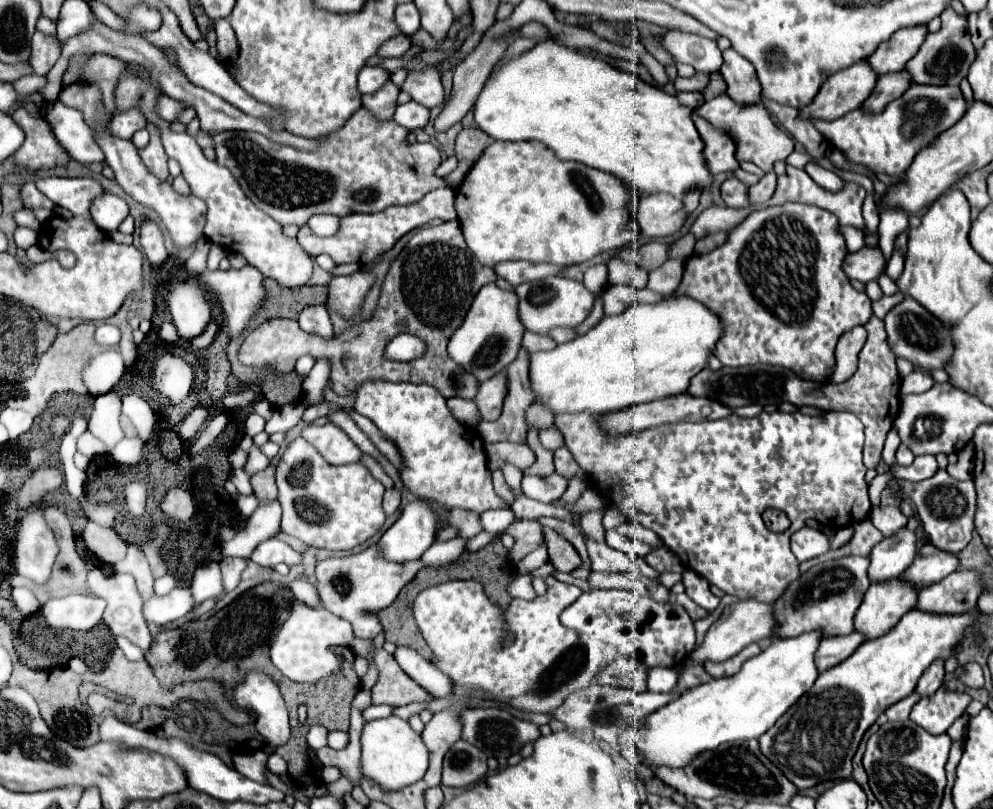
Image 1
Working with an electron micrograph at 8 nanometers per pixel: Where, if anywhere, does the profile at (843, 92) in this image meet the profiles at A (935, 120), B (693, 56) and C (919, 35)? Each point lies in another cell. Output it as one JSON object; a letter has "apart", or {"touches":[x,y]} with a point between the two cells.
{"A":{"touches":[835,118]},"B":"apart","C":{"touches":[872,68]}}

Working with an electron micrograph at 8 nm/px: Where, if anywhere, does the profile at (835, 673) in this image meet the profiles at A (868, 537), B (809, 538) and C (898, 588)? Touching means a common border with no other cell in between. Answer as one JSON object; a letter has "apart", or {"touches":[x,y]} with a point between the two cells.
{"A":"apart","B":"apart","C":{"touches":[892,626]}}

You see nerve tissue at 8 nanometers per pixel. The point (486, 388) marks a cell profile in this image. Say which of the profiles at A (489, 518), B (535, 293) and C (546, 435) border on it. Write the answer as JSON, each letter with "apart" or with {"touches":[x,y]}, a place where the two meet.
{"A":"apart","B":"apart","C":"apart"}

